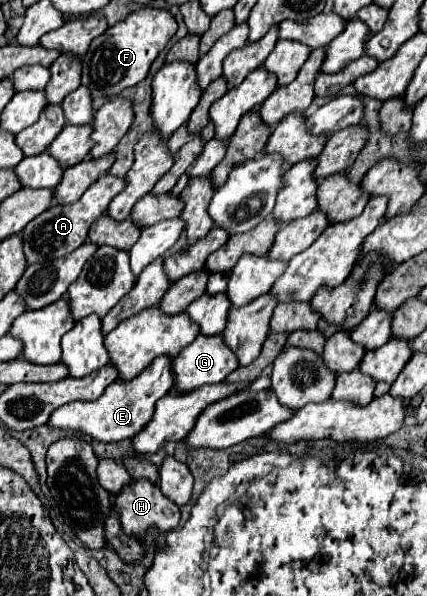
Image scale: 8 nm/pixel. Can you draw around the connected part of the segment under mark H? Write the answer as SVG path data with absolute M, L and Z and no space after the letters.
M131 481L123 493L115 497L123 531L127 535L141 535L157 525L159 531L169 531L179 525L179 507L171 503L151 481Z

